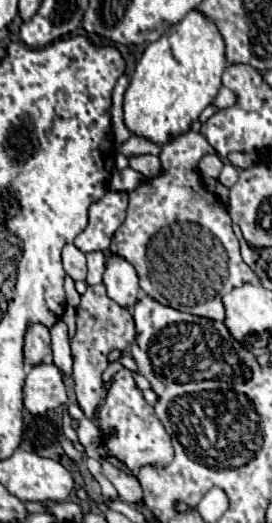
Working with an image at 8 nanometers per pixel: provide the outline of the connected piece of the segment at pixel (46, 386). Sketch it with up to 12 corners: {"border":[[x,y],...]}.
{"border":[[36,365],[26,375],[24,407],[44,415],[68,403],[56,365]]}

